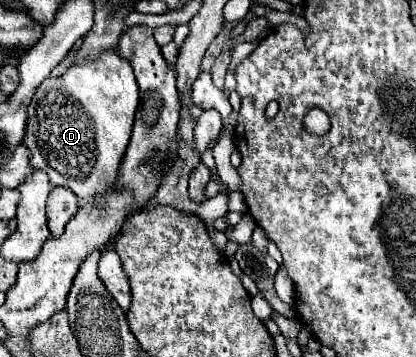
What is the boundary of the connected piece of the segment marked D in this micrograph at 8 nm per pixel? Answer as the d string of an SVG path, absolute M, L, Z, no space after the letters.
M105 51L99 59L71 67L57 79L45 79L29 105L29 121L23 137L23 143L31 149L31 165L45 171L53 185L71 189L81 203L87 203L95 195L111 191L119 177L119 165L131 137L137 105L139 87L133 69L127 59L119 57L117 51Z

